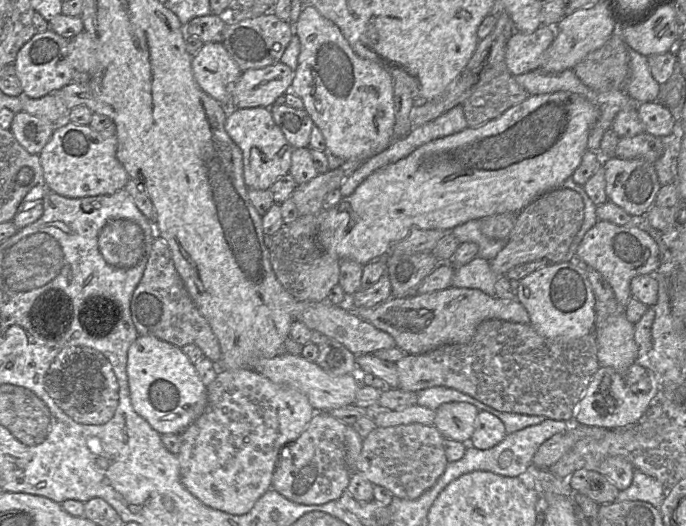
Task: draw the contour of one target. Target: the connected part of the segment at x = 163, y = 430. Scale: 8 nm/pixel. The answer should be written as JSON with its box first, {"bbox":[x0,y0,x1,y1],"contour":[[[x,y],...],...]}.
{"bbox":[127,335,207,434],"contour":[[[138,335],[127,353],[130,400],[135,412],[159,434],[180,434],[204,411],[207,387],[181,348],[152,335]]]}

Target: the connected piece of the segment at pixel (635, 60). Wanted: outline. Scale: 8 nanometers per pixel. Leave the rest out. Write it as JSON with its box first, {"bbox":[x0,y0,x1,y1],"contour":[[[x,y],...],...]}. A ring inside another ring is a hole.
{"bbox":[626,47,660,104],"contour":[[[628,47],[629,74],[626,93],[637,104],[658,100],[660,84],[652,76],[648,57]]]}

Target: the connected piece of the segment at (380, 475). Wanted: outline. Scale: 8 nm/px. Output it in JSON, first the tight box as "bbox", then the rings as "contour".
{"bbox":[356,423,448,500],"contour":[[[413,423],[376,427],[363,438],[356,472],[362,473],[373,485],[387,488],[394,497],[415,500],[445,471],[448,460],[443,442],[444,436],[434,425]]]}

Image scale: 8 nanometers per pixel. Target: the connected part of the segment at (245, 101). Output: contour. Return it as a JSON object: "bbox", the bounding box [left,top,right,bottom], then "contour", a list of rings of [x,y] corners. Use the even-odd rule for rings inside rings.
{"bbox":[232,62,294,108],"contour":[[[282,62],[242,72],[232,86],[234,108],[271,107],[276,99],[293,93],[294,71]]]}

